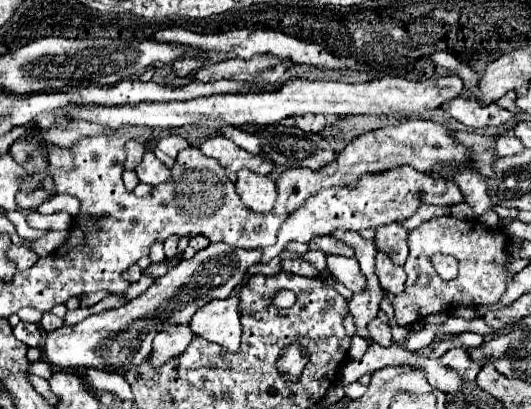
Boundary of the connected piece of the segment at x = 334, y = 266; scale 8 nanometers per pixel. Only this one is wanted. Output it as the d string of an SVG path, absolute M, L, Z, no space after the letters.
M328 256L328 270L354 294L364 290L366 286L366 276L360 272L358 262L350 260L346 256Z

